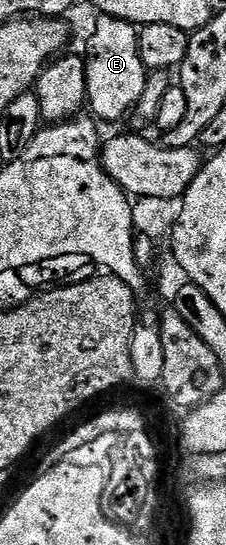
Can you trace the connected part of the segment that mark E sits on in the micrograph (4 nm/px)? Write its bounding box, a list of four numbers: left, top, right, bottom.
[85,17,147,122]

